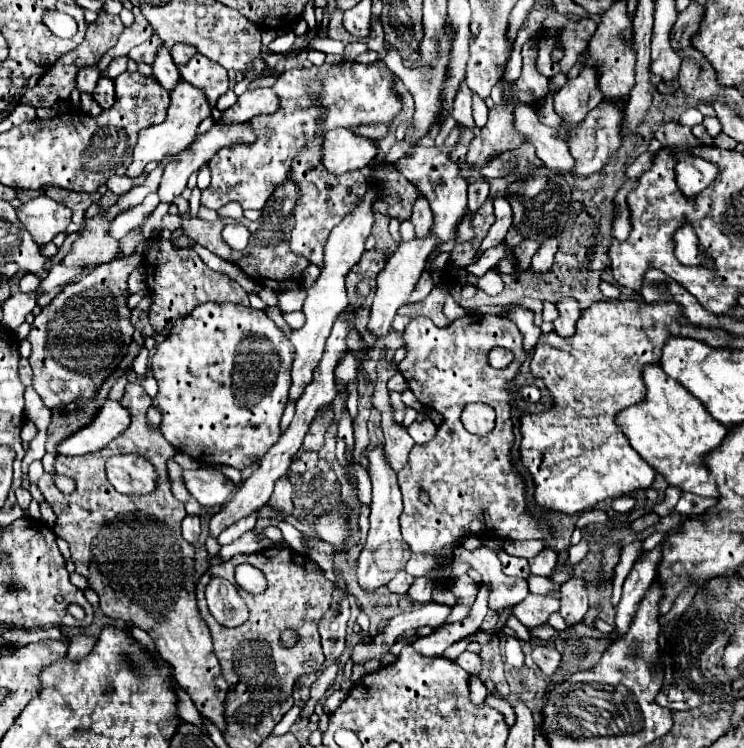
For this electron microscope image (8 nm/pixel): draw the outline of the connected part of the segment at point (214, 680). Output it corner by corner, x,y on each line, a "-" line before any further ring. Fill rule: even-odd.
129,382
119,402
131,414
129,428
97,452
91,452
85,456
56,456
55,472
53,474
43,472
37,486
41,494
45,496
45,502
57,514
57,536
67,540
71,548
71,558
75,562
75,570
83,574
85,578
89,578
89,586
99,594
103,614
109,616
111,620
123,620
127,624
131,622
133,626
139,626
141,630
145,630
157,644
157,650
161,652
163,660
167,660
173,666
175,680
179,682
179,686
187,690
197,710
203,716
207,716
211,722
215,722
217,728
223,732
223,698
227,692
227,682
221,676
219,660
215,658
207,624
199,618
199,610
195,602
195,586
193,586
193,576
195,576
193,574
193,546
181,538
181,520
185,518
187,512
183,508
183,502
179,502
173,496
171,480
167,474
167,460
175,456
177,450
157,430
147,428
145,412
151,406
151,398
139,384
-
117,454
139,454
147,458
155,468
163,468
157,480
157,494
147,494
147,496
119,494
107,482
107,476
105,476
105,462
-
57,474
71,476
75,480
75,490
71,494
63,494
55,486
53,478

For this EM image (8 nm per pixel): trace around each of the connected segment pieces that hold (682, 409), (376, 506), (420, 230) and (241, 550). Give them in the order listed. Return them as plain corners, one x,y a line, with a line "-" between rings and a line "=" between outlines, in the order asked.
645,366
643,382
647,394
641,402
621,410
615,416
617,426
629,438
631,448
653,468
657,470
669,486
677,486
683,492
691,492
697,496
717,498
717,486
707,468
703,466
703,454
715,450
727,434
727,428
717,422
703,402
695,398
683,384
667,378
659,366
=
379,442
371,452
369,452
369,474
371,474
371,482
373,482
373,496
371,496
371,528
367,534
367,542
365,548
359,556
357,562
357,578
359,578
359,586
363,590
375,590
379,586
385,586
399,570
405,570
405,564
411,556
409,546
403,542
401,532
399,532
399,514
403,510
403,502
401,502
401,490
397,486
397,474
391,468
387,456
385,456
385,448
383,442
=
423,196
413,204
411,222
413,222
413,226
415,226
415,236
417,236
417,238
423,238
425,234
429,234
431,224
433,224
433,214
431,214
429,202
427,202
=
250,530
232,543
222,546
219,555
222,556
223,561
227,561
237,554
253,554
260,550
257,536
255,536
253,530

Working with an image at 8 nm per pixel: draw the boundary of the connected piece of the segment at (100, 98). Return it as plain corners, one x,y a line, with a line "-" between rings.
101,76
95,88
93,98
103,106
103,108
111,108
115,102
115,82
107,76

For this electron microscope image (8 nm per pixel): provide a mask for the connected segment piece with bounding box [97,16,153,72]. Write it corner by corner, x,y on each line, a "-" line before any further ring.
137,16
135,22
133,22
129,28
123,30
123,34
119,36
119,42
117,42
111,50
107,50
107,54
103,54
103,58
97,62
99,72
103,72
113,58
117,58
117,56
127,56
133,46
149,40
151,36
153,36
151,24
149,24
143,16

